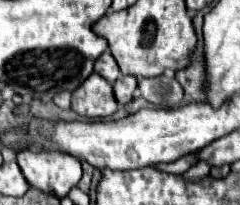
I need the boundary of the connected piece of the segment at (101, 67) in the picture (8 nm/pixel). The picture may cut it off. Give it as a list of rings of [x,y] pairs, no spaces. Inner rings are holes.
[[[106,50],[106,52],[94,62],[94,72],[100,74],[102,78],[106,78],[110,84],[116,82],[116,78],[120,76],[120,68],[118,68],[114,56],[110,54],[110,50]]]

